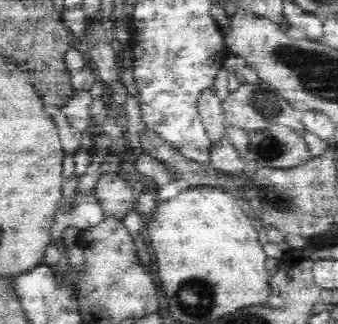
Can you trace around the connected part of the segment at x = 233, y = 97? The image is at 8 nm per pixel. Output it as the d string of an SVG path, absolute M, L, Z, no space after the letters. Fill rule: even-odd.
M263 80L257 83L244 82L237 89L230 91L230 95L221 101L221 109L225 116L225 128L240 127L251 134L264 127L282 125L291 128L299 136L304 135L305 127L301 122L300 112L296 111L287 103L286 99L275 94L275 90Z

